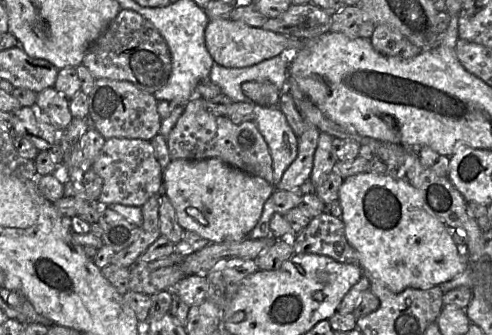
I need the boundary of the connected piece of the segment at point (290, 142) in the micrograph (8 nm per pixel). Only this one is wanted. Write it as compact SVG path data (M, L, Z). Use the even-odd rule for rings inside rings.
M255 105L256 124L265 139L273 161L273 187L281 181L285 170L295 160L298 152L298 137L290 127L279 106Z

